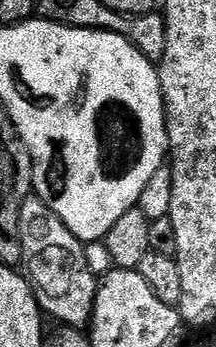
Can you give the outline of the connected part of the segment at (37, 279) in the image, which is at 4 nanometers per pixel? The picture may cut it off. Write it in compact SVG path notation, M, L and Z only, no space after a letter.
M28 196L21 206L21 250L22 267L27 268L25 279L31 285L35 301L48 317L60 320L60 325L69 328L86 329L95 309L95 289L97 278L85 262L84 241L78 240L68 230L65 222L49 210L49 206L39 196Z

